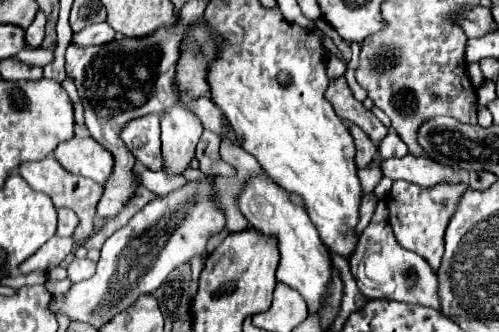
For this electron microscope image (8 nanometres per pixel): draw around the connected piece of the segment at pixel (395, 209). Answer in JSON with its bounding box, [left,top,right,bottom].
[385,180,467,272]

